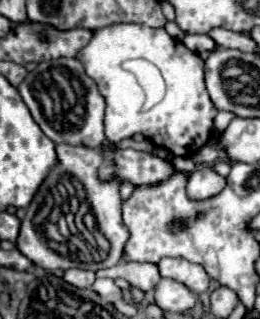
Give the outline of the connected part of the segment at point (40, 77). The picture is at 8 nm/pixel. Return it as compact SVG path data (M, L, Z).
M57 58L37 64L33 72L25 76L17 86L23 102L27 104L33 120L55 144L99 148L105 140L103 112L105 100L99 94L95 82L85 74L85 68L75 58Z

